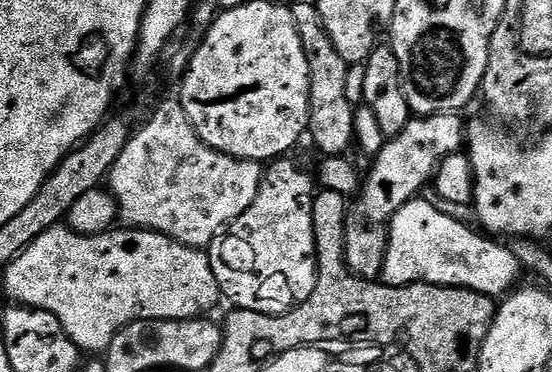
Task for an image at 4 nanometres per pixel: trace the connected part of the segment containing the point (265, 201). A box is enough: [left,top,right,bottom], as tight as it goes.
[209,157,319,315]

